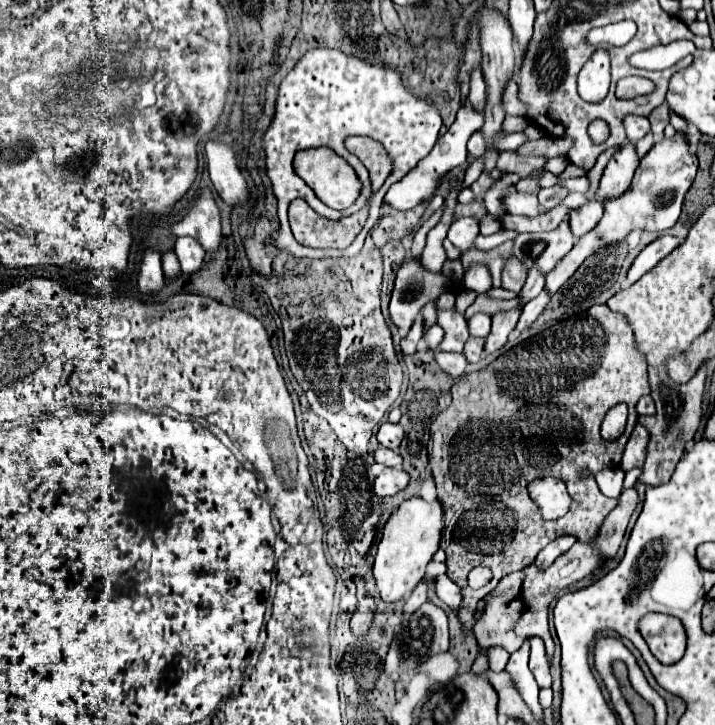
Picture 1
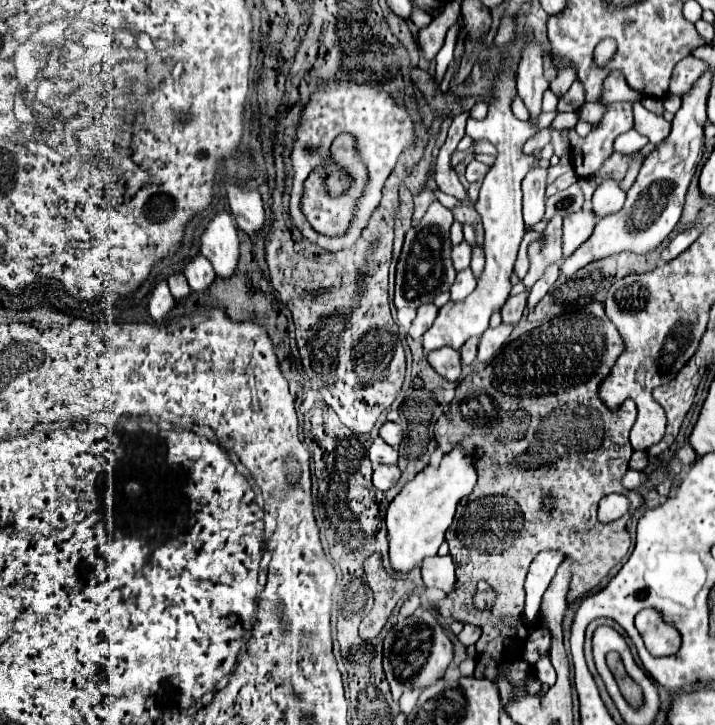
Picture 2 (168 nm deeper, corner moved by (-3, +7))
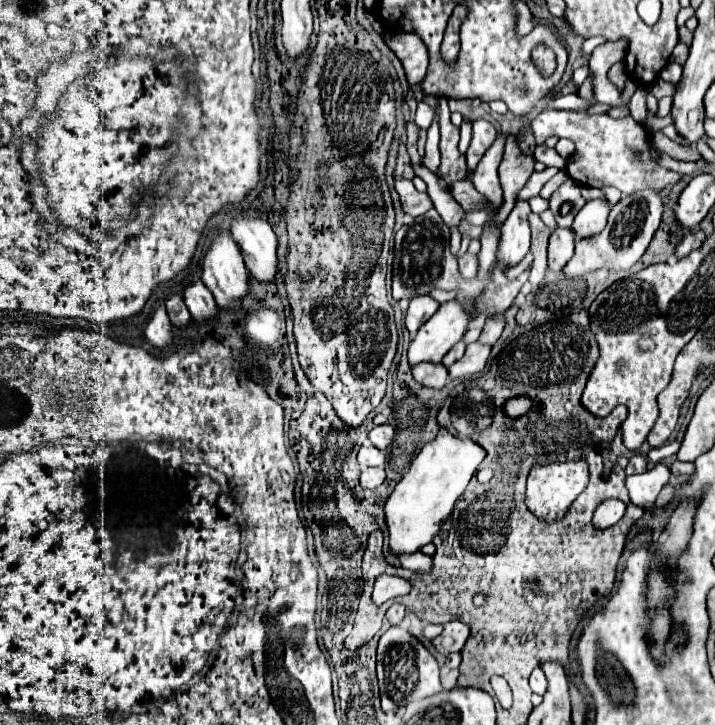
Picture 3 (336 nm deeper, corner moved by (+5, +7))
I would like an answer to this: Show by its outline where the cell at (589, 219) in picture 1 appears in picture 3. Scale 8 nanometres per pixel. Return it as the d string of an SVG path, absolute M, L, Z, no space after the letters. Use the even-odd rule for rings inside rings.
M556 229L548 245L548 269L562 271L574 255L574 235L570 229Z

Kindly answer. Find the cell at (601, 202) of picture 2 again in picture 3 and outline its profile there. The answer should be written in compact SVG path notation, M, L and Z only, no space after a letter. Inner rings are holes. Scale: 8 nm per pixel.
M592 199L588 201L576 215L574 223L572 223L572 233L576 239L586 239L586 237L594 237L598 235L604 227L606 227L606 219L608 219L608 203L600 201L600 199Z

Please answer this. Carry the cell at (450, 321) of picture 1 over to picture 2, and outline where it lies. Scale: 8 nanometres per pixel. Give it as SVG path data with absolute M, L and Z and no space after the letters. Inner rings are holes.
M464 269L456 275L456 281L450 287L450 301L458 303L460 299L466 299L476 289L476 279L470 269Z

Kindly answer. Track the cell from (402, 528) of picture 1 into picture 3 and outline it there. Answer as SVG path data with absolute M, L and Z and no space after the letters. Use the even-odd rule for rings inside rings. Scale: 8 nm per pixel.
M448 431L438 433L436 439L422 447L384 507L392 553L414 553L422 545L432 541L432 537L440 531L440 525L452 513L456 499L464 493L468 481L472 479L484 457L486 451L476 441L468 437L454 437Z

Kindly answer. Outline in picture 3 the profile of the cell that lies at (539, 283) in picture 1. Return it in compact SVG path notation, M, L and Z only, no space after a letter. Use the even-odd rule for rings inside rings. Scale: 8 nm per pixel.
M490 317L490 319L486 319L486 325L484 325L478 341L492 347L500 339L502 329L504 329L504 317Z

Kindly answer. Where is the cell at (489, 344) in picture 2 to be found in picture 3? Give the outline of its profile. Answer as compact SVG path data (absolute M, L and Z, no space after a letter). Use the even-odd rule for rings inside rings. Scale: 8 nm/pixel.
M474 341L466 347L464 357L448 367L448 373L452 379L470 379L484 371L488 357L490 357L490 347Z

